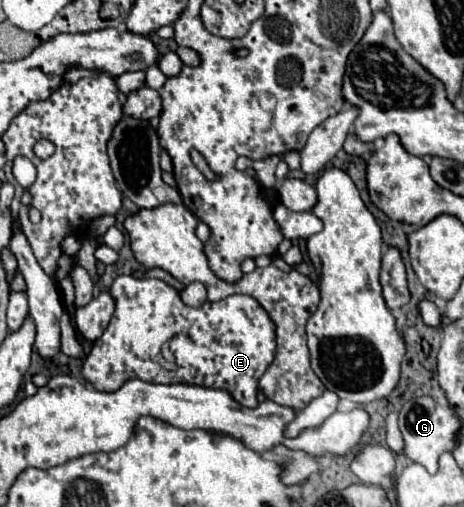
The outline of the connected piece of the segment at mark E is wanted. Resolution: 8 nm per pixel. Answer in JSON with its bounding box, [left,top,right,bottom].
[84,276,276,408]

